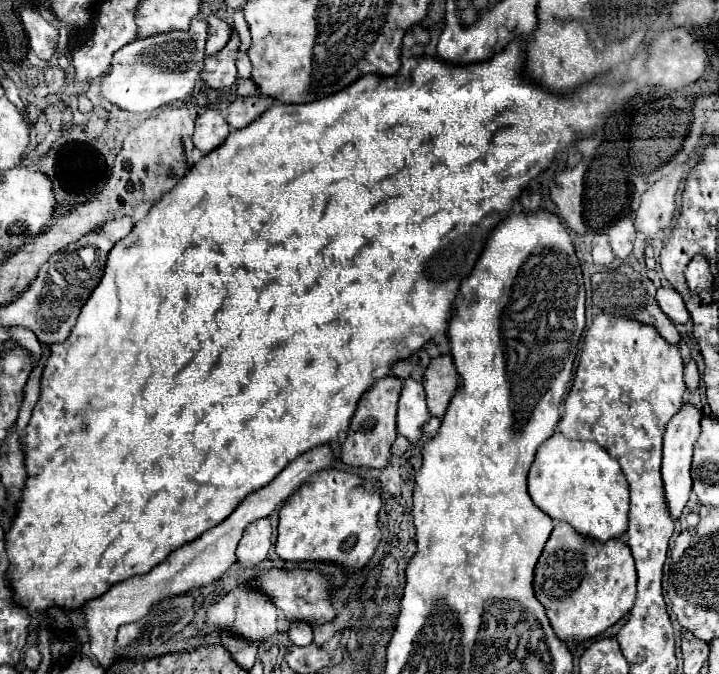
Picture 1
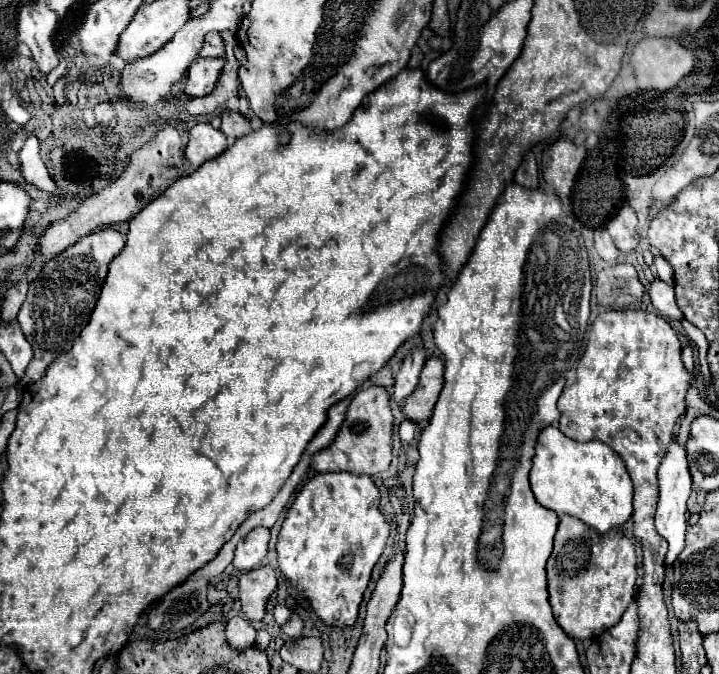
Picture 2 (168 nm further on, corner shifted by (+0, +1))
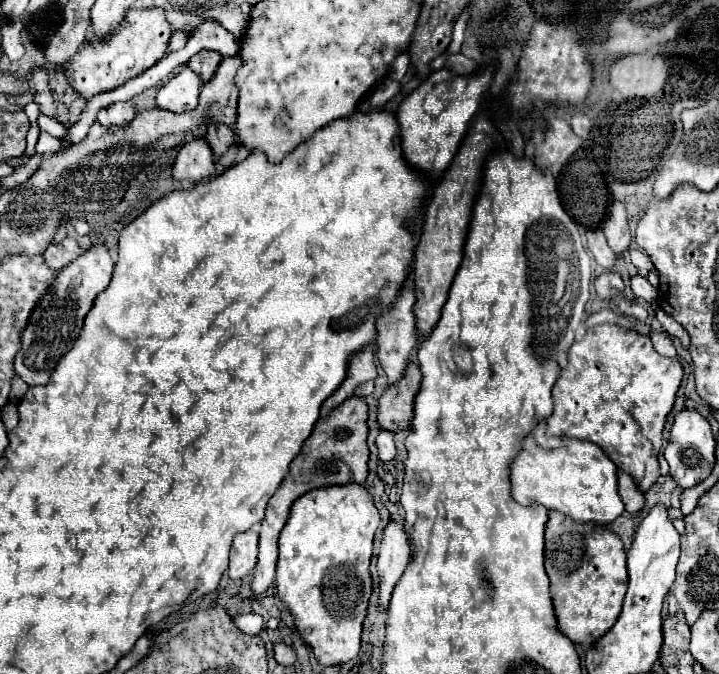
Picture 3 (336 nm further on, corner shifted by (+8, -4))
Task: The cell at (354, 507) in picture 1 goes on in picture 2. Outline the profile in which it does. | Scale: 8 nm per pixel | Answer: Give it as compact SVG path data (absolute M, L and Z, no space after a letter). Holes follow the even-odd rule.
M318 473L306 479L286 511L282 521L276 553L278 553L278 569L298 587L304 597L310 601L318 619L328 625L346 629L354 625L358 617L358 605L362 603L362 595L368 587L370 573L378 563L386 539L388 539L388 523L378 509L380 491L368 475L352 475L352 473Z

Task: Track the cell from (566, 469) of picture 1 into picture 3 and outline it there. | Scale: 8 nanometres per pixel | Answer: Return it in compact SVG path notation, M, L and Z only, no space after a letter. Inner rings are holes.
M538 420L536 428L522 440L522 450L510 464L510 488L512 498L520 504L536 502L578 522L610 524L624 512L614 462L592 442L546 436L544 420Z

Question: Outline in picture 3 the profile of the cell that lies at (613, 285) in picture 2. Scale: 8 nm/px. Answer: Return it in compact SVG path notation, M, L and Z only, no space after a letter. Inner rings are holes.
M606 272L606 274L600 274L596 280L596 294L602 298L602 300L610 300L612 296L618 296L622 294L624 290L624 282L620 278L620 274L616 272Z

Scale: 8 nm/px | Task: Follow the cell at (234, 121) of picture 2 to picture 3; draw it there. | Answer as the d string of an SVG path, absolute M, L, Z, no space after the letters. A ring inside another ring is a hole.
M210 124L208 132L206 132L206 142L210 144L214 158L220 158L236 142L236 138L234 138L234 132L228 126Z

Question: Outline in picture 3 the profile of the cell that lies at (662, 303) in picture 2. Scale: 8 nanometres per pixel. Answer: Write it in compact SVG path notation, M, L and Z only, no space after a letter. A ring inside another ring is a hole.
M640 274L630 278L630 288L636 294L636 298L640 298L644 304L650 304L656 298L656 288Z

